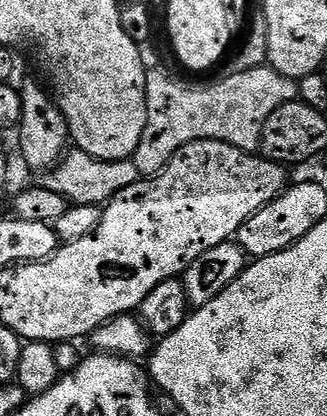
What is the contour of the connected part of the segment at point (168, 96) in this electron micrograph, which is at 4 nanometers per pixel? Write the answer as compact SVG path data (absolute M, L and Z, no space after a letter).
M271 66L249 69L245 73L228 74L227 79L215 83L212 87L186 87L159 71L152 70L147 77L147 120L145 133L141 133L141 145L137 145L133 161L137 165L140 176L154 177L167 166L171 158L187 143L198 139L216 139L222 143L233 145L242 151L252 153L259 151L259 142L265 129L265 121L281 109L281 105L294 103L299 97L299 84L296 80L285 77L274 71Z

